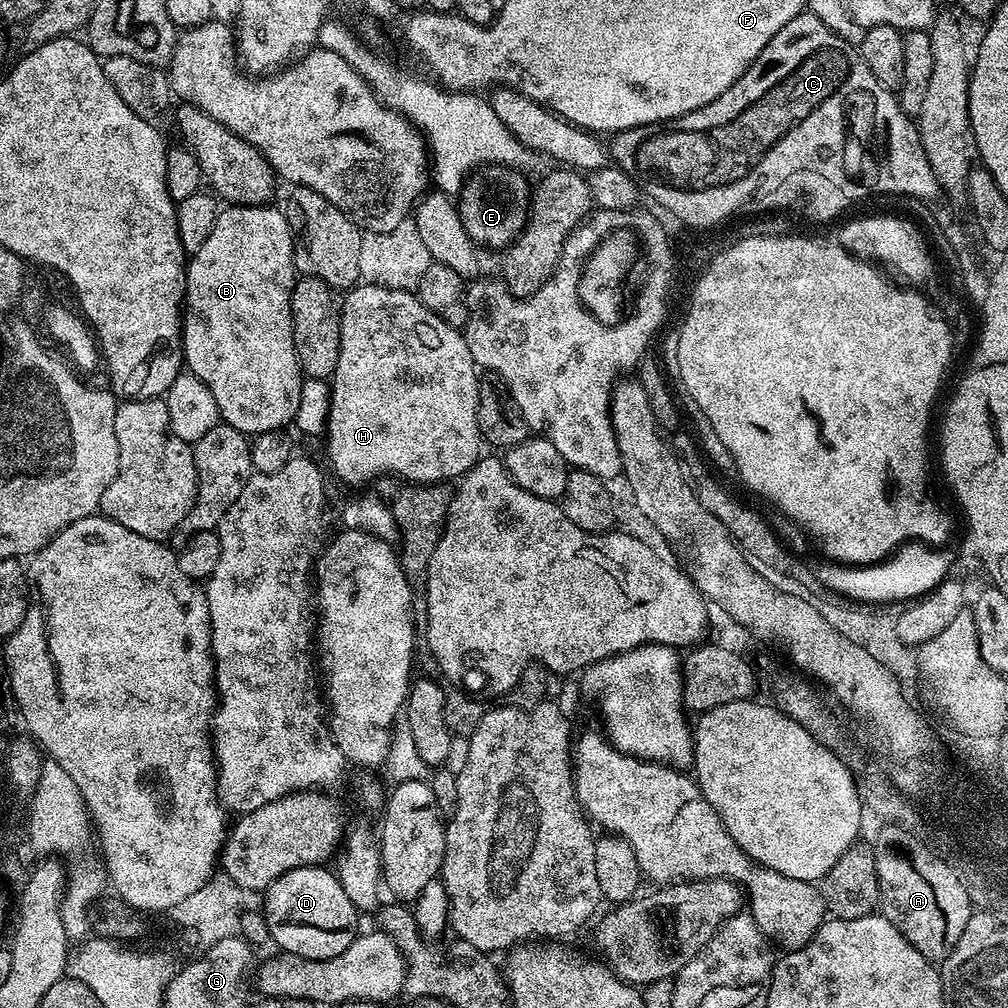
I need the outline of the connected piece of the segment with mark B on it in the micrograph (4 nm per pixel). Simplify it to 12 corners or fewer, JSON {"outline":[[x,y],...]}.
{"outline":[[228,206],[186,264],[187,371],[245,434],[296,418],[288,217]]}

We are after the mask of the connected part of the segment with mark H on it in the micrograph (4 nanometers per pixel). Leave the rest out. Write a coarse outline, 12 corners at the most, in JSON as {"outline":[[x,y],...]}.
{"outline":[[411,291],[339,309],[326,425],[344,484],[482,456],[463,331]]}

